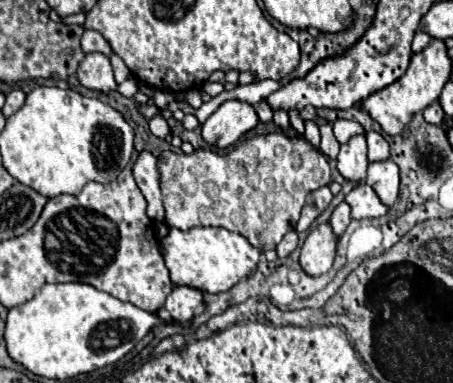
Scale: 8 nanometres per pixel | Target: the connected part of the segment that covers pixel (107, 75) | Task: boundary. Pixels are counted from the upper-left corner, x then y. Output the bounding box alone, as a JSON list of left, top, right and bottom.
[78,53,118,93]

